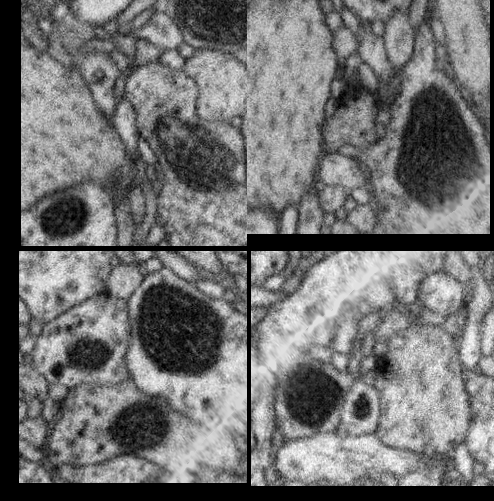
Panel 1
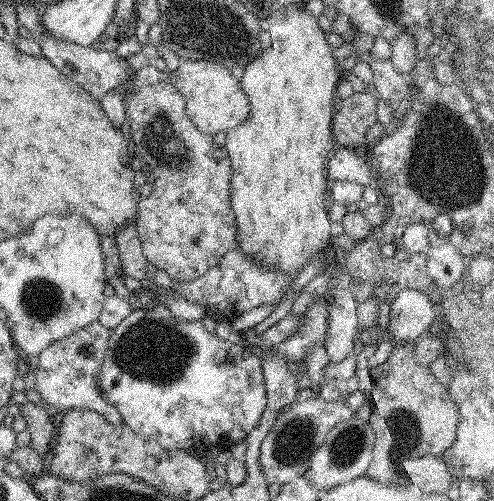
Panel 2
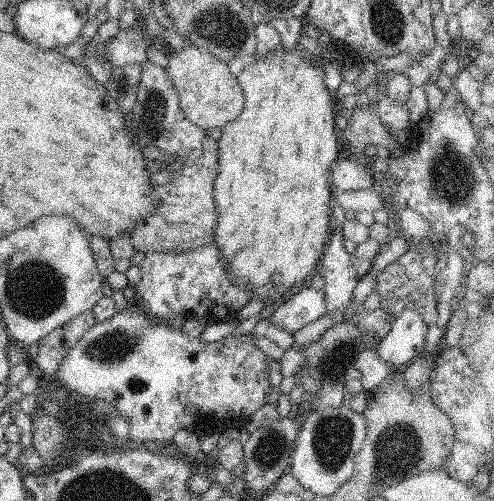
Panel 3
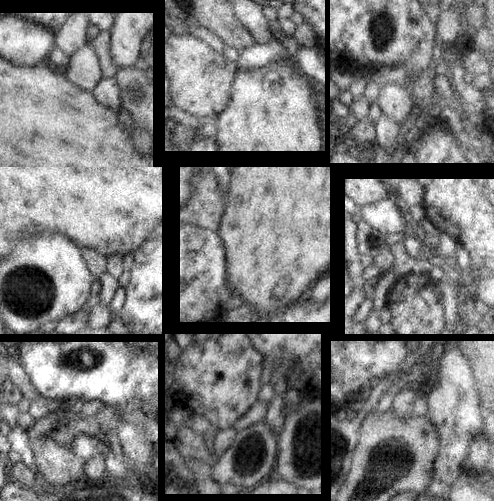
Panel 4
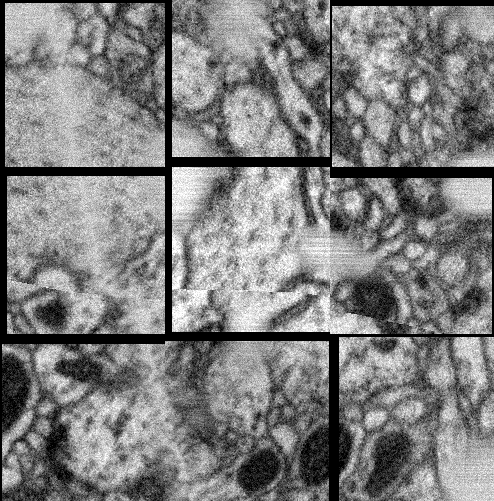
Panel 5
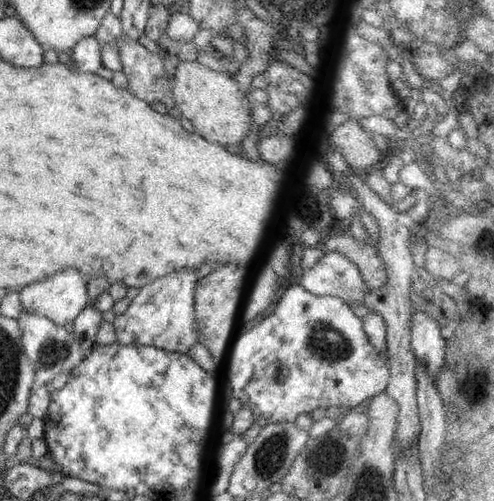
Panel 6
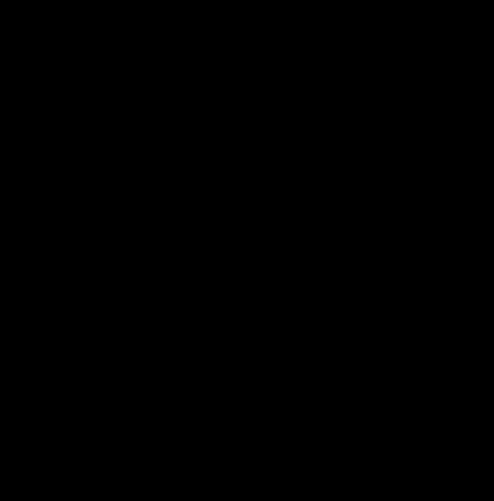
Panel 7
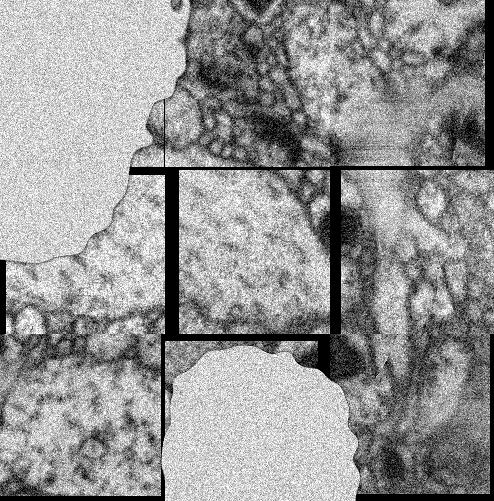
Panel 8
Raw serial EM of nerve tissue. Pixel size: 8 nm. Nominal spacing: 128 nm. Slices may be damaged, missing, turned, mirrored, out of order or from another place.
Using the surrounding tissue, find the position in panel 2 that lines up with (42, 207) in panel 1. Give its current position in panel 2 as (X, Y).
(33, 217)

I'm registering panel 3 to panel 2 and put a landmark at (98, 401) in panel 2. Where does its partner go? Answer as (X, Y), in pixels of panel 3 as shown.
(94, 389)

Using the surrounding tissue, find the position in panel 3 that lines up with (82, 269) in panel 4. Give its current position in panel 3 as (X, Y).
(85, 269)

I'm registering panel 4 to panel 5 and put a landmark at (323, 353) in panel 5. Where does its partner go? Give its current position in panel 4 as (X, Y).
(304, 348)

